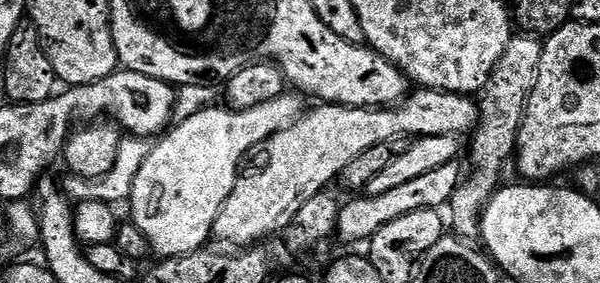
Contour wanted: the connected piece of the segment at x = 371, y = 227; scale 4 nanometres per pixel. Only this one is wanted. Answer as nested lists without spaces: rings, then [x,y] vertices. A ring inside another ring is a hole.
[[[453,161],[446,165],[438,165],[438,169],[430,169],[430,173],[422,173],[422,177],[414,177],[410,181],[398,185],[398,189],[389,189],[386,193],[377,195],[365,194],[363,197],[352,197],[340,208],[340,216],[336,220],[335,230],[344,239],[371,240],[372,236],[390,221],[415,211],[430,211],[451,204],[452,194],[458,189],[462,178],[459,162]]]

